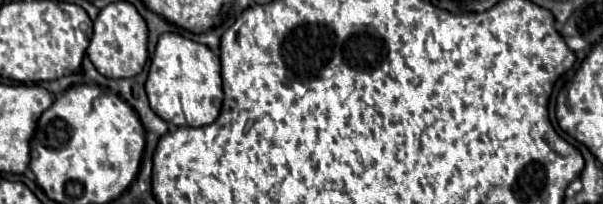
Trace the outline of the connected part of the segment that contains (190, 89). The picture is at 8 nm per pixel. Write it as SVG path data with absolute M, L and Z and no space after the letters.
M162 34L152 56L146 94L150 108L170 124L194 128L212 124L222 106L220 58L208 46L192 42L180 34Z

